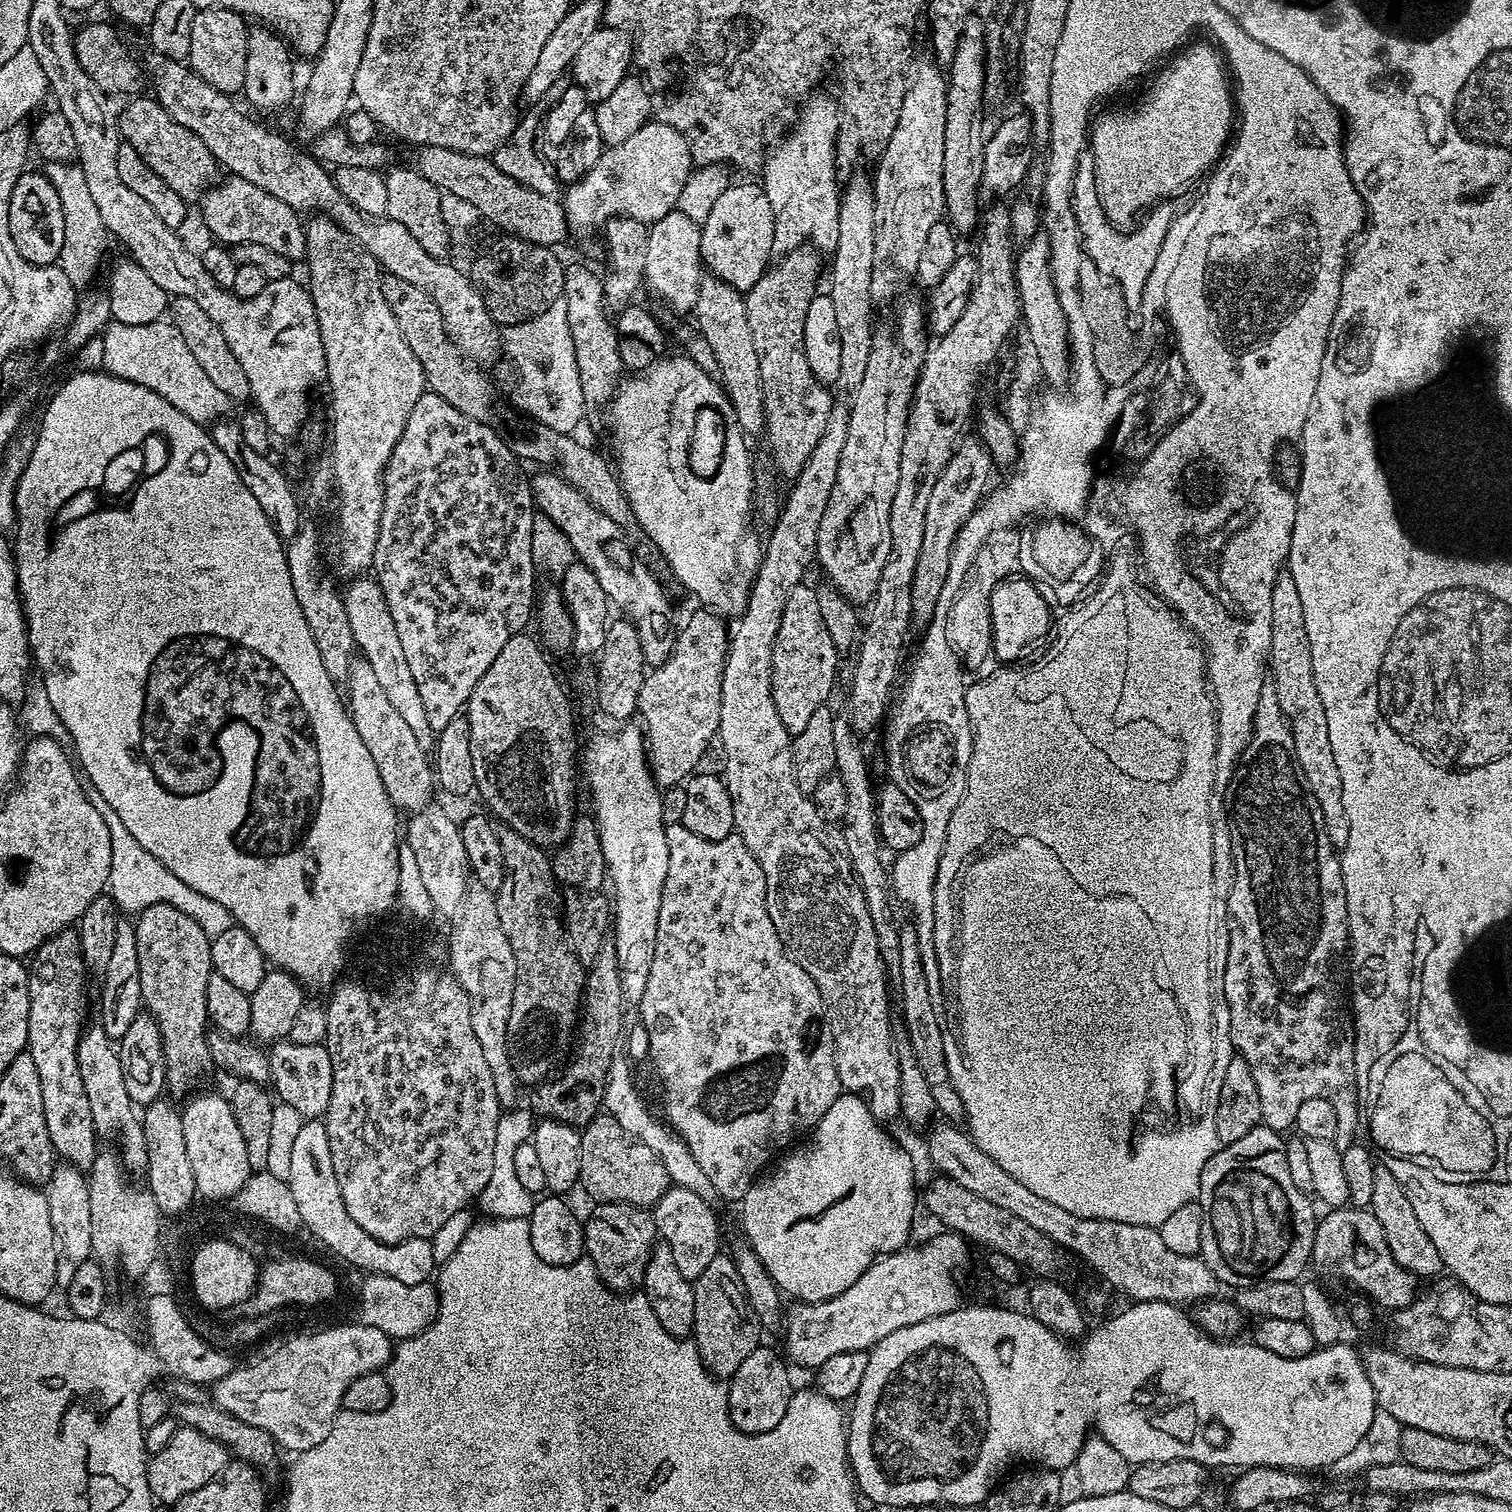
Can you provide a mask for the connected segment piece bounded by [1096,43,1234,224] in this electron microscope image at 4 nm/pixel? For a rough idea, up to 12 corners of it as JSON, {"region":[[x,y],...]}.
{"region":[[1189,43],[1140,112],[1096,124],[1108,216],[1203,170],[1228,140],[1225,61]]}

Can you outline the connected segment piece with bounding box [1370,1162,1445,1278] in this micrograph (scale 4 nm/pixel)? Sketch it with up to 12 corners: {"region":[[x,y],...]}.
{"region":[[1382,1162],[1370,1210],[1394,1258],[1424,1278],[1445,1271],[1403,1186]]}

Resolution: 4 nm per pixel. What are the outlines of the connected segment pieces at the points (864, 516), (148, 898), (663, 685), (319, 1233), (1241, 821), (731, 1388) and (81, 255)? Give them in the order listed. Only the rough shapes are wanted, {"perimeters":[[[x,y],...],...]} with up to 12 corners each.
{"perimeters":[[[899,301],[848,410],[816,560],[876,595],[926,308]],[[98,794],[110,830],[106,888],[121,913],[169,904],[209,938],[234,927],[222,902],[198,894],[126,830]],[[730,628],[679,629],[636,712],[661,789],[683,785],[720,730]],[[305,1119],[287,1182],[304,1228],[364,1274],[427,1284],[431,1240],[370,1238],[338,1190],[326,1126]],[[1275,695],[1232,771],[1232,1047],[1361,1127],[1337,849]],[[759,1346],[727,1385],[747,1436],[788,1416],[794,1385],[781,1353]],[[49,163],[62,204],[58,266],[77,286],[96,270],[102,214],[79,163]]]}

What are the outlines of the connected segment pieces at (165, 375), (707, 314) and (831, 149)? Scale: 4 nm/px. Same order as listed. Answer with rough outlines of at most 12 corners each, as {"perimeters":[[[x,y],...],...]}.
{"perimeters":[[[168,320],[109,323],[109,375],[165,397],[196,424],[227,417]],[[701,279],[694,317],[740,428],[761,435],[764,388],[741,289]],[[828,96],[765,155],[772,251],[838,246],[842,188]]]}

